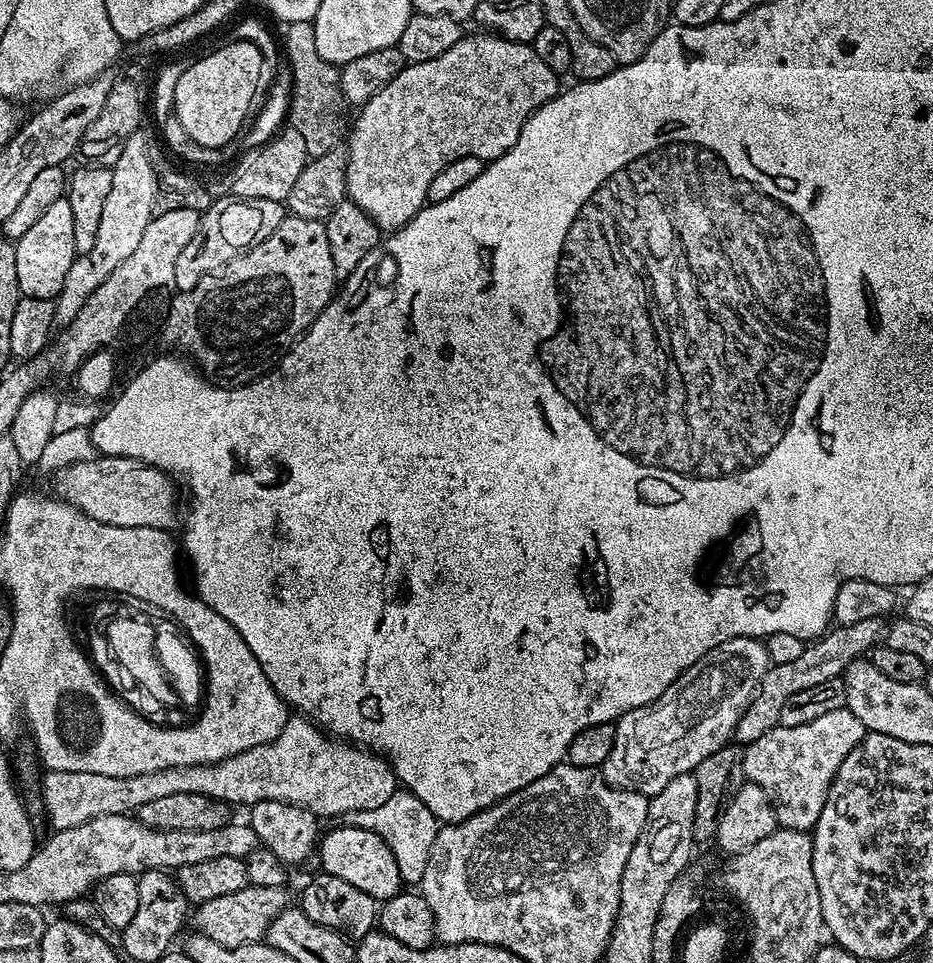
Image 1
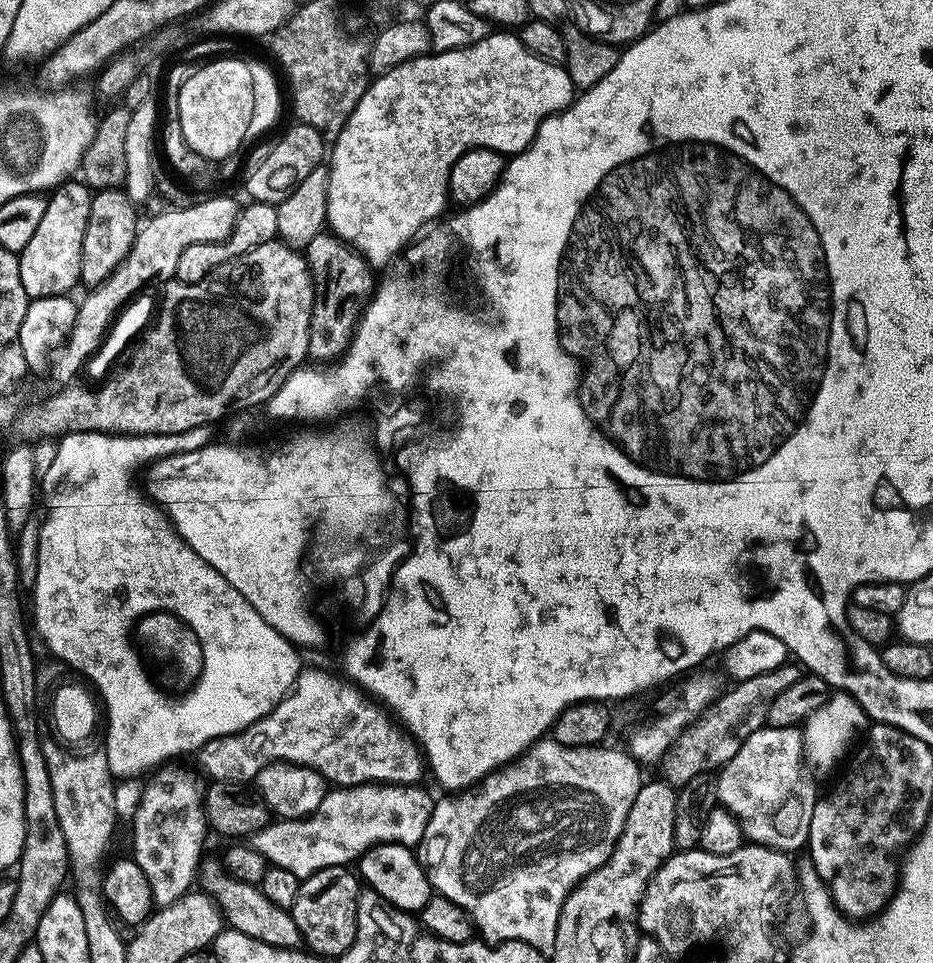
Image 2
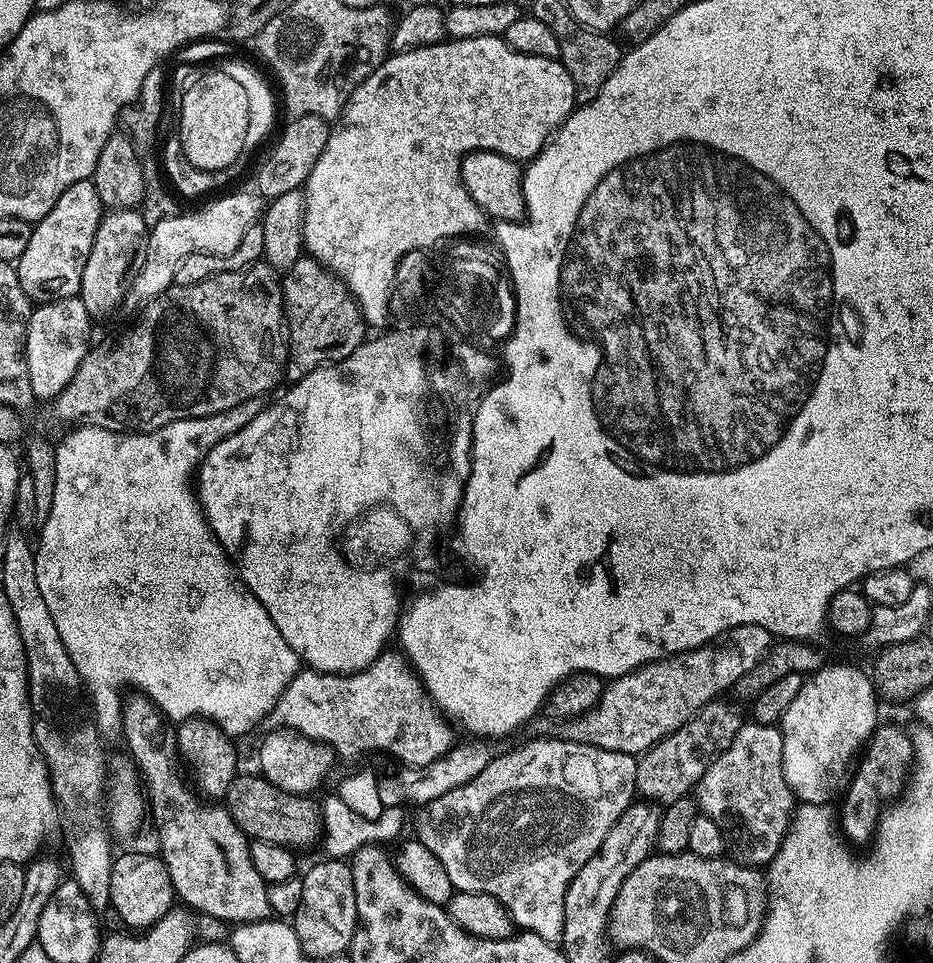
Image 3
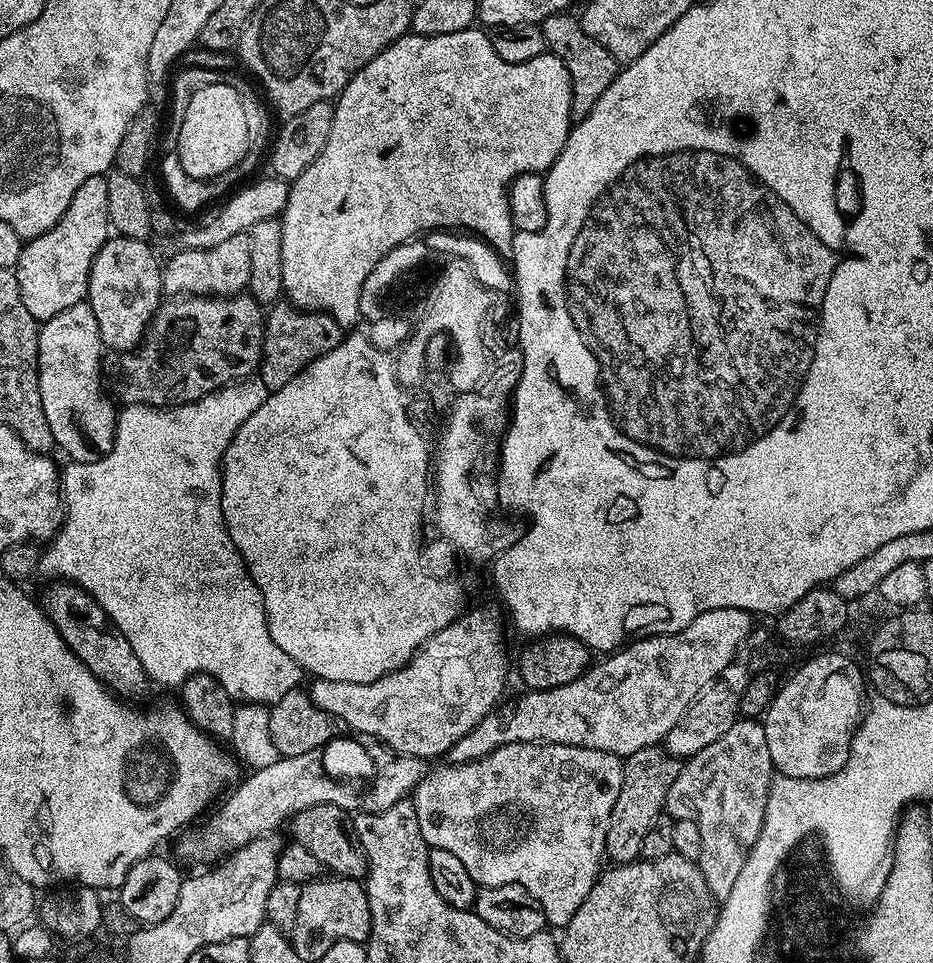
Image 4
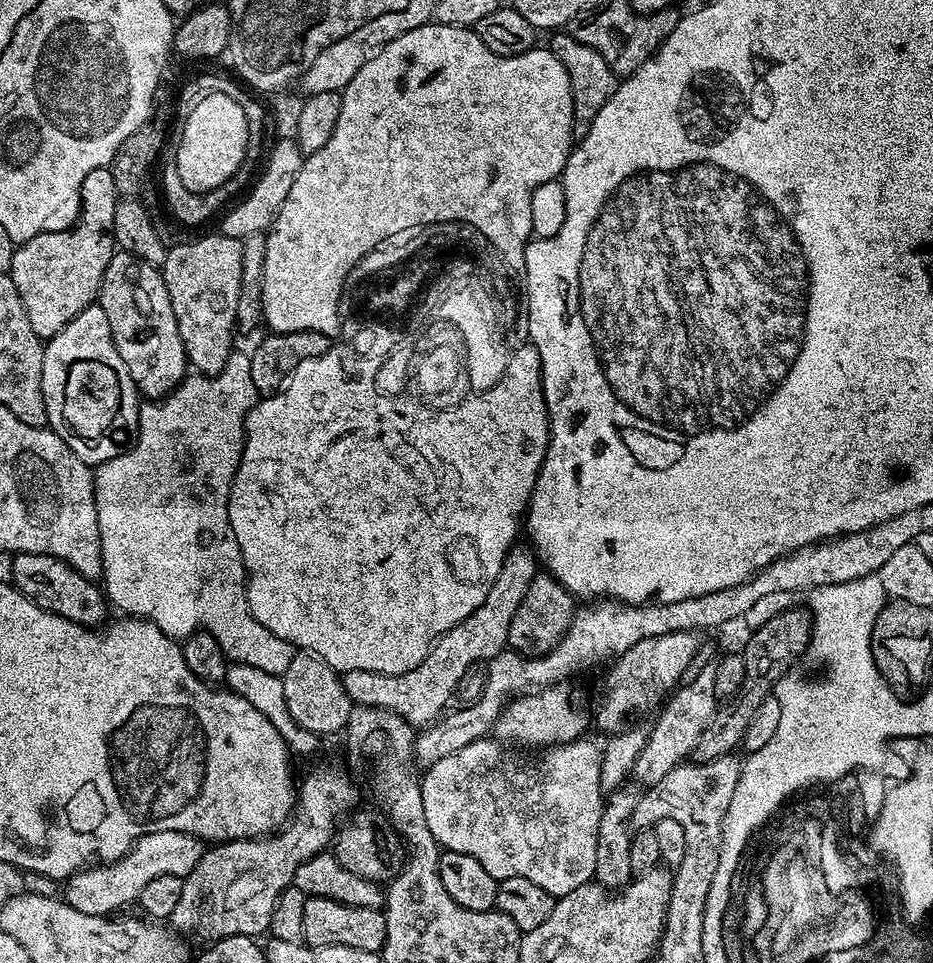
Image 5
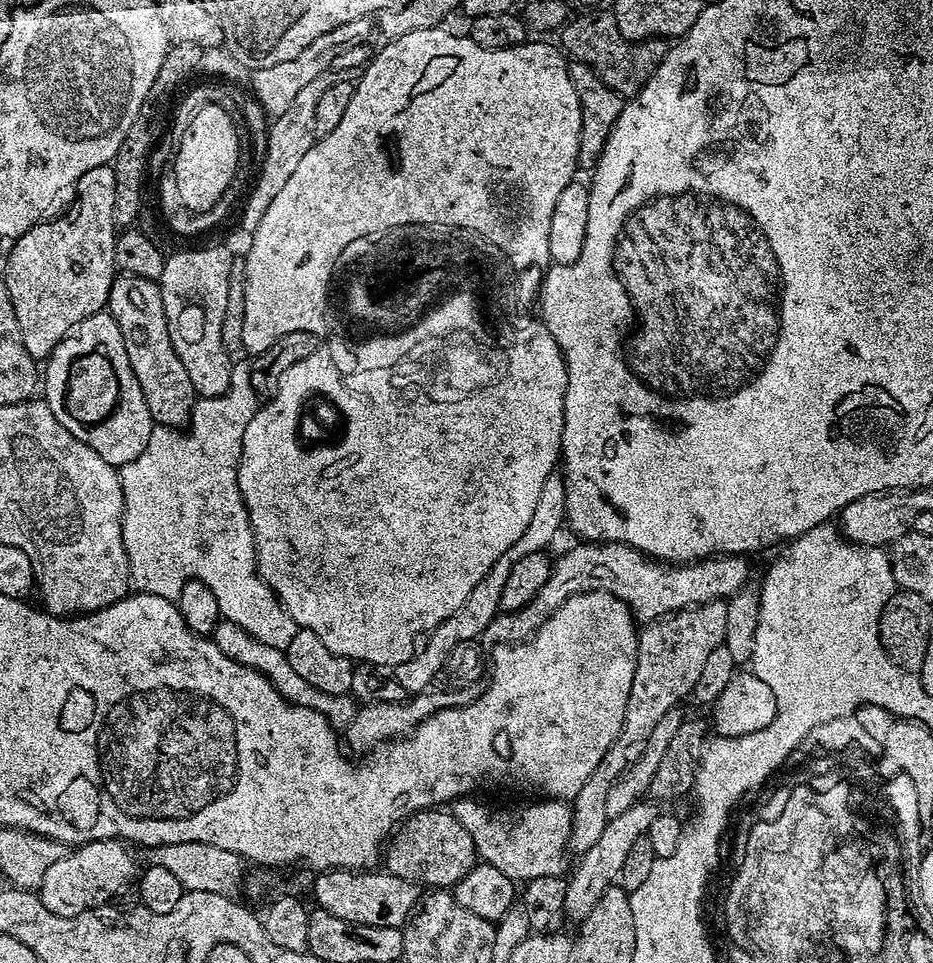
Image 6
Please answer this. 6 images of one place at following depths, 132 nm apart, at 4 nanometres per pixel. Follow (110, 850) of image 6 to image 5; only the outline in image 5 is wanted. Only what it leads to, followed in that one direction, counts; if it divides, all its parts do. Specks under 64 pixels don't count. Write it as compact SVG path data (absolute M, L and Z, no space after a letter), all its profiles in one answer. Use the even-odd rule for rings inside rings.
M158 830L137 840L120 860L100 862L95 866L85 866L79 872L73 872L63 881L64 903L82 914L91 916L112 916L119 908L127 904L135 905L140 899L142 890L154 878L163 876L188 876L194 866L203 858L206 851L205 841L199 836L191 836L189 832L174 830Z

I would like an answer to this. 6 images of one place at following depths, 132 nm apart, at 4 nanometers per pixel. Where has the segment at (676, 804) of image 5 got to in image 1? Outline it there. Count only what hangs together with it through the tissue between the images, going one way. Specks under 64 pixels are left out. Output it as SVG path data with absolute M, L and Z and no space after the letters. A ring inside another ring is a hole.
M846 706L822 714L822 718L806 722L806 726L777 726L744 748L744 775L772 801L779 827L808 832L815 828L818 814L822 814L838 766L864 735L862 722Z

